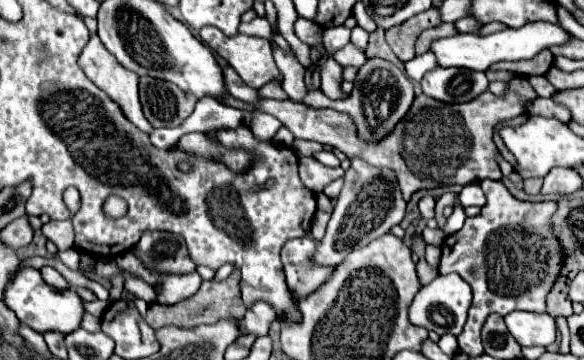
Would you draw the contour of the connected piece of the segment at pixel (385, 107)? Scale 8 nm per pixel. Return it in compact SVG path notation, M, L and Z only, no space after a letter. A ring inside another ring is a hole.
M370 58L358 70L358 76L354 80L354 90L344 100L330 100L322 96L320 90L308 90L302 102L308 104L310 108L332 108L338 112L348 112L356 122L358 136L368 142L378 142L386 134L390 134L392 128L404 118L404 114L412 106L412 100L414 100L414 86L406 76L406 72L402 72L396 64L386 62L382 58Z

